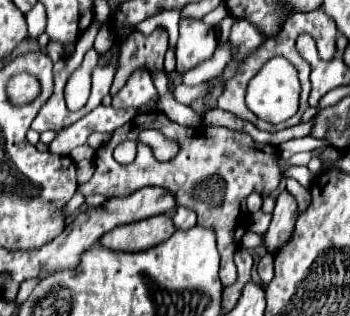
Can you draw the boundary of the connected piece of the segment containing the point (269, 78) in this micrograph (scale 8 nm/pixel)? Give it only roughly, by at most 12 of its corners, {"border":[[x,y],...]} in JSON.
{"border":[[273,57],[247,87],[259,119],[281,123],[299,107],[297,71]]}

